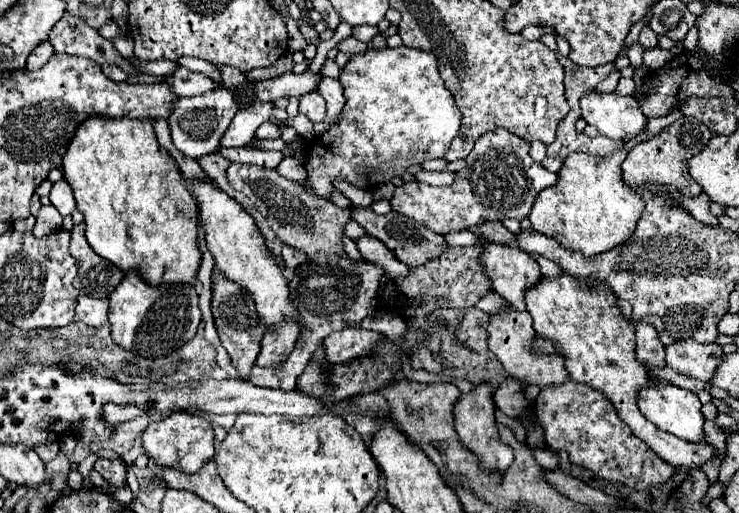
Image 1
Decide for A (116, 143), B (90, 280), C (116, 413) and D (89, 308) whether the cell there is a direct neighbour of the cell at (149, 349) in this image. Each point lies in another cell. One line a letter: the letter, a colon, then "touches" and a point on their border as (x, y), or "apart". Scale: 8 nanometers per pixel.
A: touches (162, 284)
B: touches (117, 285)
C: apart
D: touches (108, 311)

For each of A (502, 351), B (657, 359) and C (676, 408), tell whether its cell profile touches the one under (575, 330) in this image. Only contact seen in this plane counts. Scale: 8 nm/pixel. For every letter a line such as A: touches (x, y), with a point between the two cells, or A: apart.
A: touches (564, 364)
B: touches (635, 347)
C: touches (658, 427)

